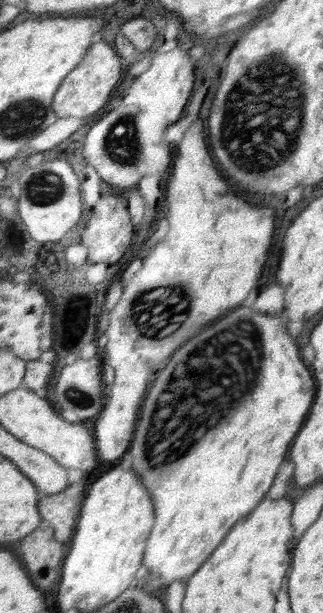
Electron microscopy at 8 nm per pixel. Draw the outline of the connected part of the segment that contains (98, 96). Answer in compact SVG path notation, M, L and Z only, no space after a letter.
M97 38L79 65L67 73L59 85L59 90L54 96L55 114L59 114L59 118L68 116L87 118L87 116L95 114L114 96L119 78L121 78L120 57L107 42Z

